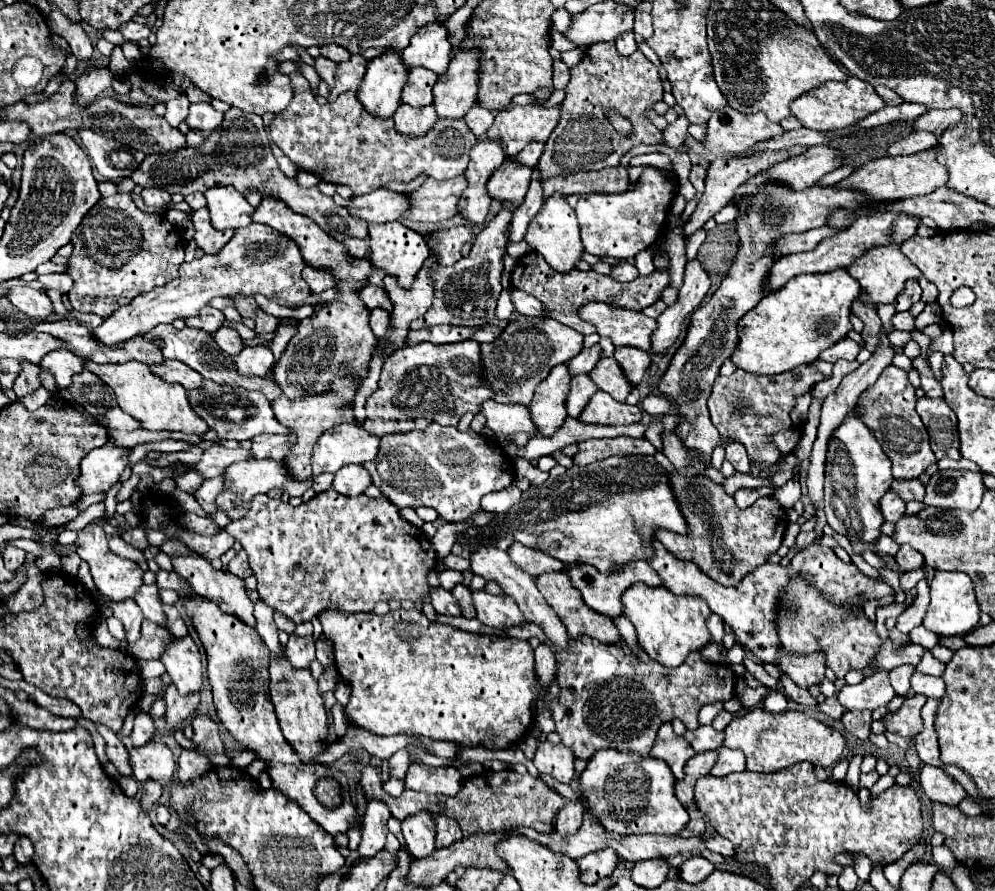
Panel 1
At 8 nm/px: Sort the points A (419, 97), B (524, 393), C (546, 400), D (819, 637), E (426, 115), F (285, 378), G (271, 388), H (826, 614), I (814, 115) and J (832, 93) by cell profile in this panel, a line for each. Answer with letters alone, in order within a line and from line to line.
A
B
C
D H
E
F
G
I J

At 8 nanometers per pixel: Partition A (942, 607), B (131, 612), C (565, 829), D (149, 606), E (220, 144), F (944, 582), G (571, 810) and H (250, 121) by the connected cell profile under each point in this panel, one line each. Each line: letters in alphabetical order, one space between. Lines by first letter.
A F
B
C G
D
E H

